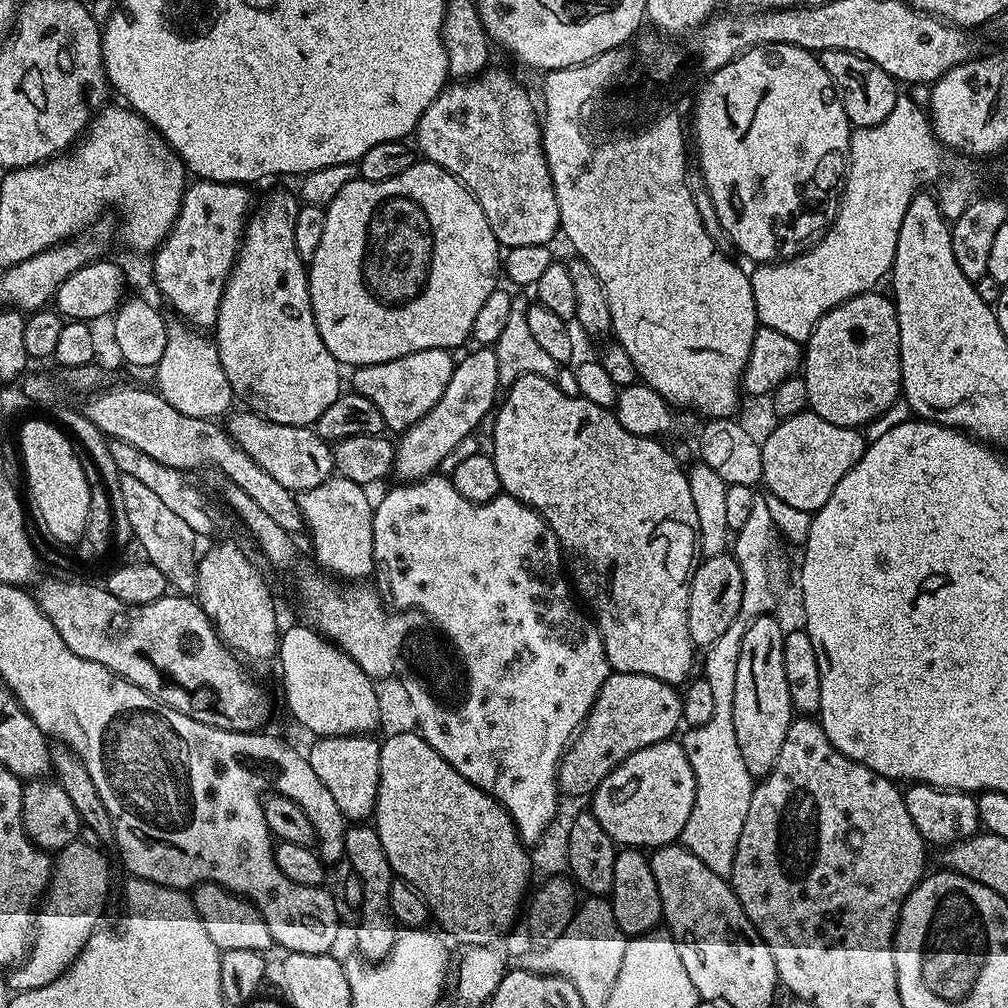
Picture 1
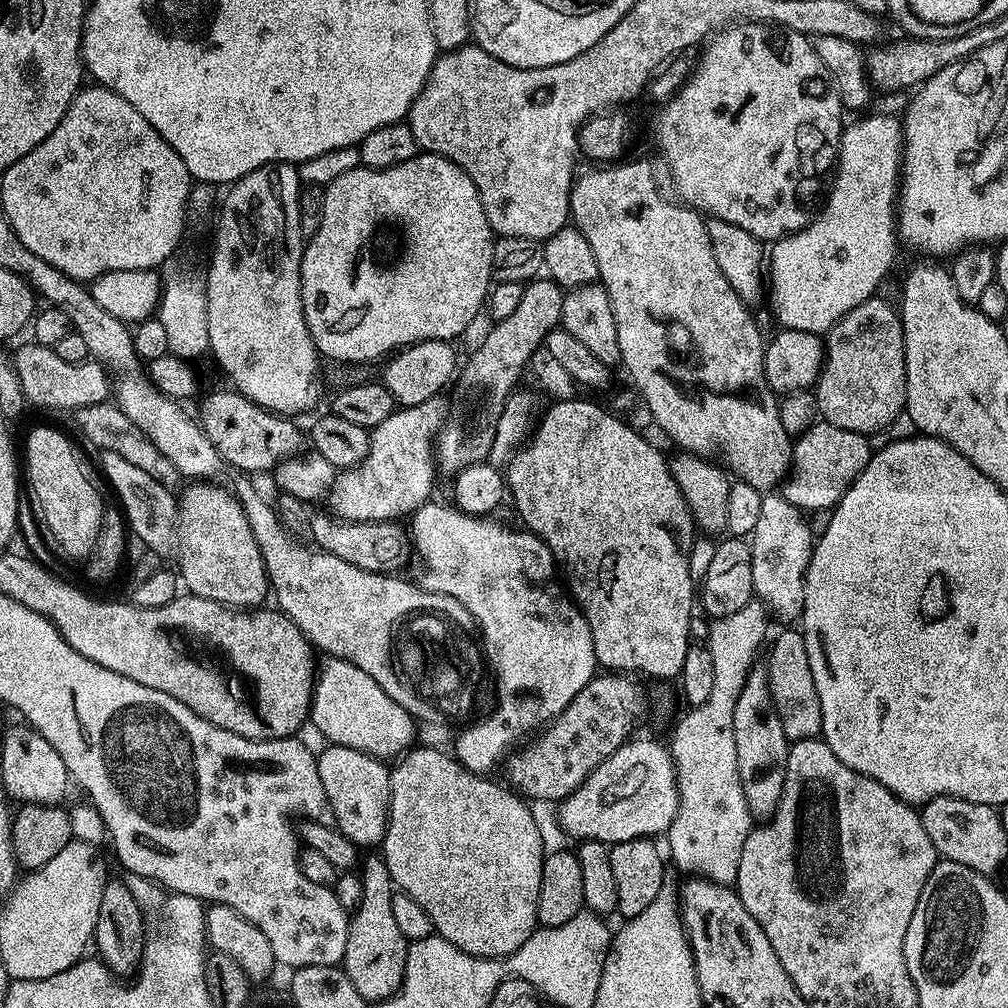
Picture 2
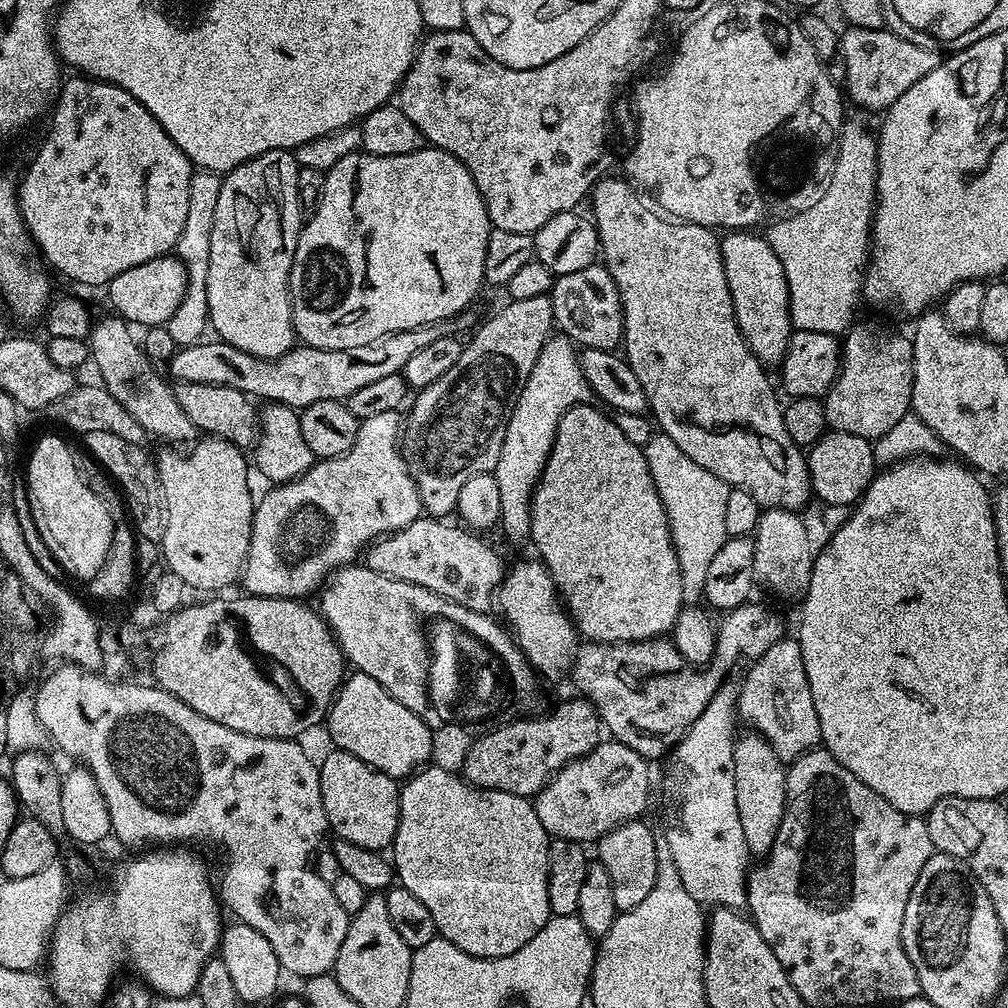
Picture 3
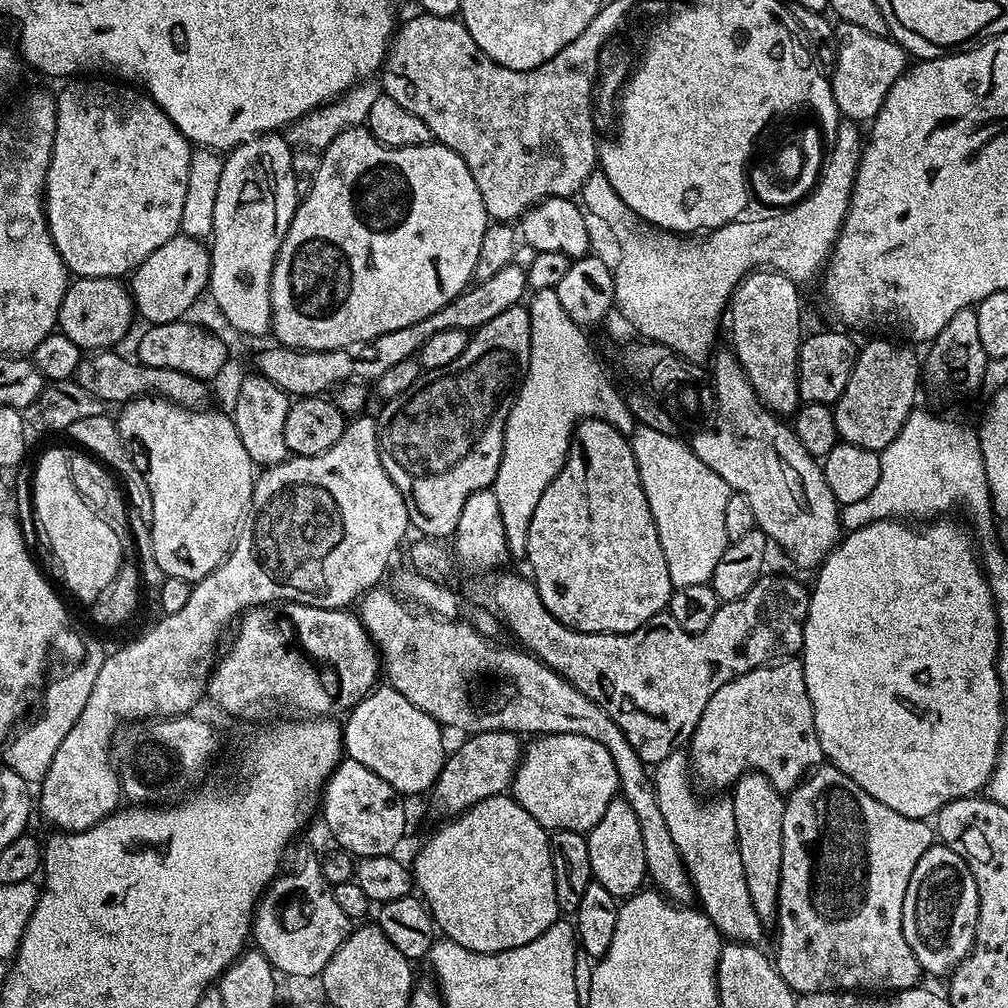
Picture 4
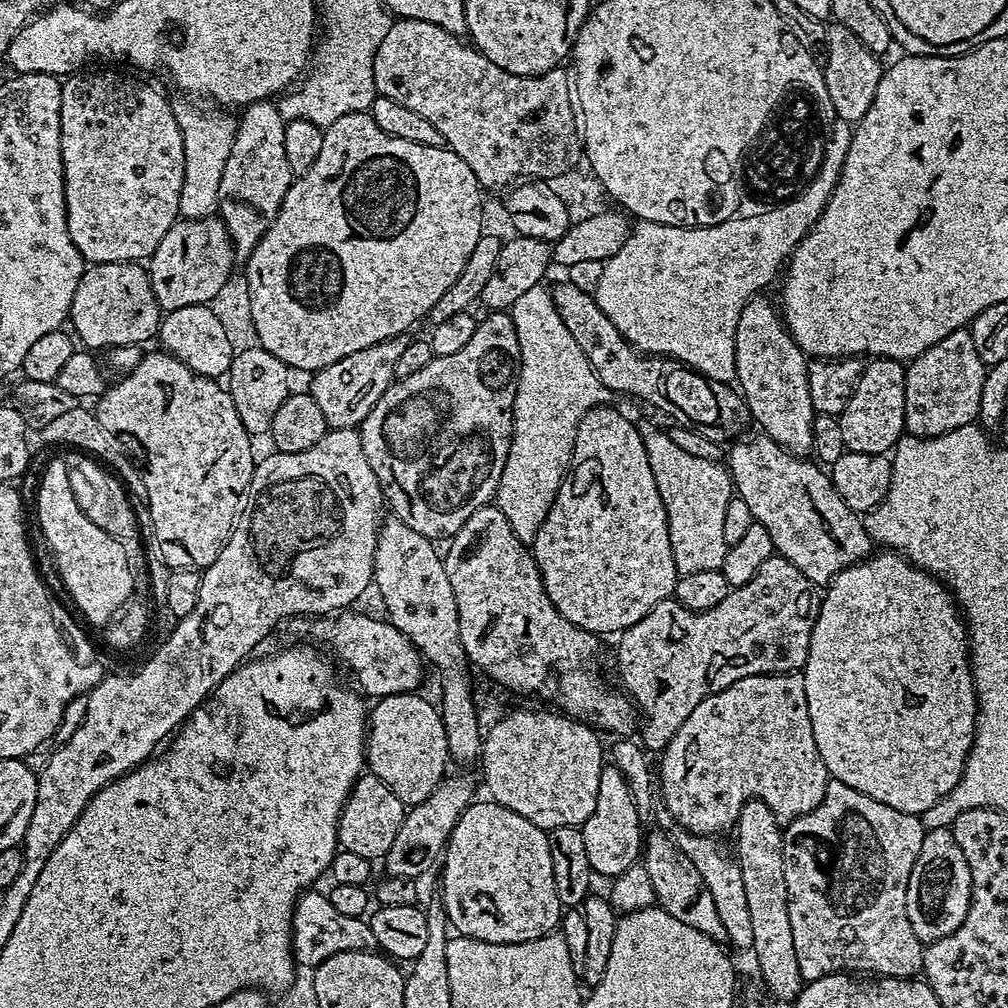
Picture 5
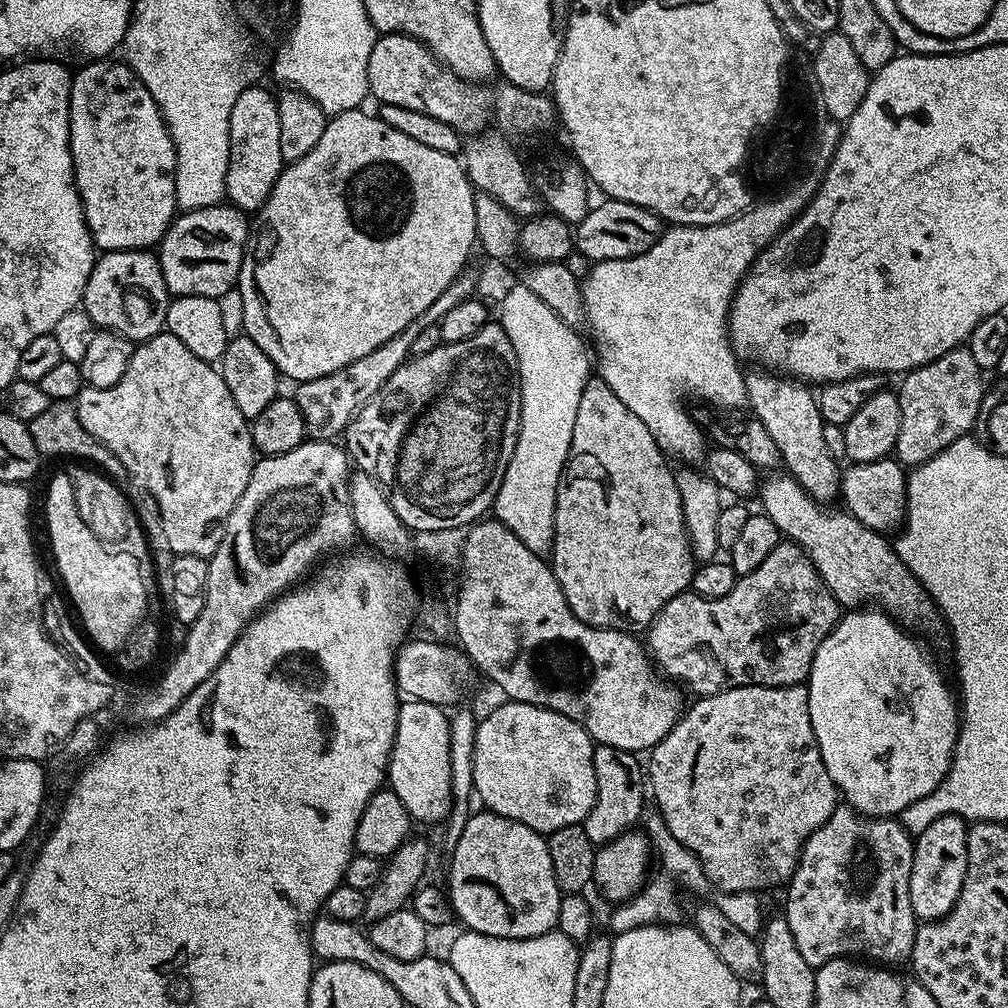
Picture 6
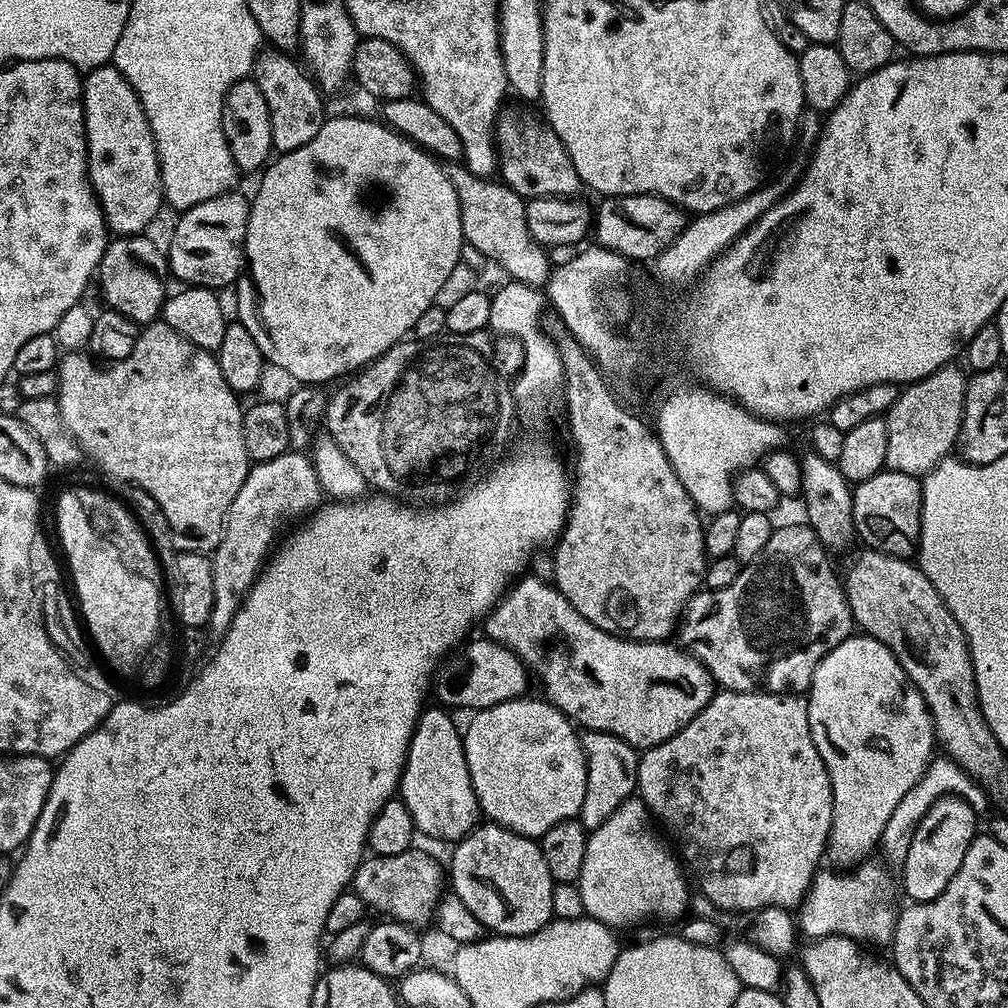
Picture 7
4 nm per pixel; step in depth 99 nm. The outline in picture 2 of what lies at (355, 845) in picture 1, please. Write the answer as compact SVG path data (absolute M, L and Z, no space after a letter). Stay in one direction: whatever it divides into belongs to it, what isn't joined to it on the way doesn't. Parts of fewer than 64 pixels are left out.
M379 855L363 861L364 872L360 876L362 882L362 902L351 913L348 922L348 937L346 938L346 954L342 961L345 974L354 982L354 990L362 994L362 998L369 1002L387 1000L394 992L400 991L400 983L404 981L406 958L410 941L404 937L402 930L398 930L392 909L392 893L394 885L392 875L388 872L386 862Z

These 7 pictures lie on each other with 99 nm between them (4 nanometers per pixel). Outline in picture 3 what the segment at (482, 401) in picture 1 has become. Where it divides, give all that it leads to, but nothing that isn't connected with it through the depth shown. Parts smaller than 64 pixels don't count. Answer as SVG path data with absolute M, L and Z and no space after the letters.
M399 411L387 412L386 414L373 414L372 417L360 421L360 429L358 430L358 438L354 442L354 446L350 446L350 450L346 450L346 454L341 456L329 456L320 458L313 463L300 475L298 480L288 480L284 484L277 484L269 487L269 492L264 497L259 497L258 503L255 505L252 513L252 533L250 534L250 550L248 557L244 563L244 571L242 573L243 591L254 596L282 596L285 598L308 598L313 594L321 591L322 585L337 570L351 565L356 555L363 553L368 545L381 539L389 532L397 532L406 526L410 526L410 522L421 519L422 509L420 506L420 495L416 489L416 483L412 481L412 475L408 472L408 466L404 463L402 455L402 416Z

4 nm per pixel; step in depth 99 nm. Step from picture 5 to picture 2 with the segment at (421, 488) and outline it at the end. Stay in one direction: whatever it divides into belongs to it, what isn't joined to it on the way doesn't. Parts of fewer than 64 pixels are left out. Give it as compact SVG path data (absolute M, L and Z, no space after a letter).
M533 279L525 287L522 302L518 302L510 318L495 321L488 337L473 350L472 357L465 364L463 361L458 381L460 380L460 400L464 403L464 408L457 412L455 409L445 419L434 441L434 459L441 473L455 474L466 466L482 464L489 459L495 428L504 403L520 384L520 375L529 367L532 353L543 345L544 337L549 336L553 328L561 323L565 293L555 280L540 279Z

